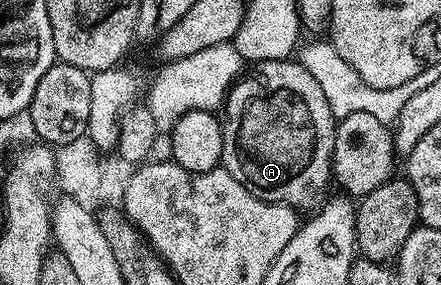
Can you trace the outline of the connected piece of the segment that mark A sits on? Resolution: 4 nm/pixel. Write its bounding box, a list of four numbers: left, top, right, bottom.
[222,60,338,211]

